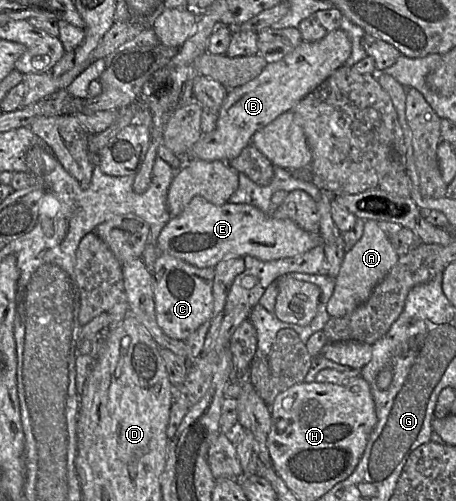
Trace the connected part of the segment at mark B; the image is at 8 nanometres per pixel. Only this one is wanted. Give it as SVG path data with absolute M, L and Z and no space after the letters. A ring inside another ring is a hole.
M343 29L335 30L317 42L302 41L284 59L270 63L254 80L231 90L218 111L213 132L203 135L182 157L183 164L190 159L223 161L236 158L251 144L253 135L316 89L335 70L345 65L351 55L351 42Z

